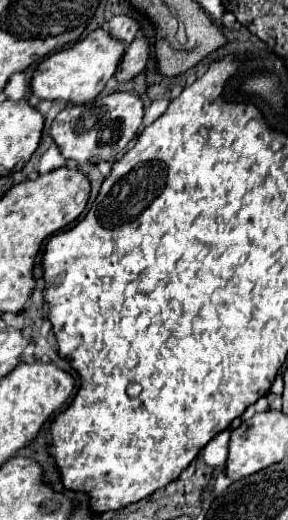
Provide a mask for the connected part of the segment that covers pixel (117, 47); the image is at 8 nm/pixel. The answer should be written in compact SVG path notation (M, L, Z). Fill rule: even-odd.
M98 28L88 34L84 40L78 40L74 46L58 50L44 58L34 76L32 76L32 92L42 100L66 100L74 104L86 104L98 98L108 84L108 80L116 74L116 68L124 56L124 40L110 36L108 30Z

